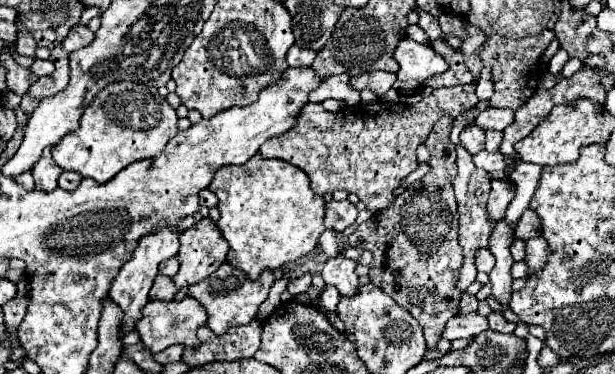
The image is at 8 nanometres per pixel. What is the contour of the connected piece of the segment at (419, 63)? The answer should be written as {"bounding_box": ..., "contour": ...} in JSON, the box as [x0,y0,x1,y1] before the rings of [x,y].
{"bounding_box":[393,37,447,95],"contour":[[[409,37],[397,45],[393,57],[399,63],[393,89],[401,95],[421,89],[431,75],[447,71],[447,63],[441,55],[437,55],[429,45],[421,45]]]}

